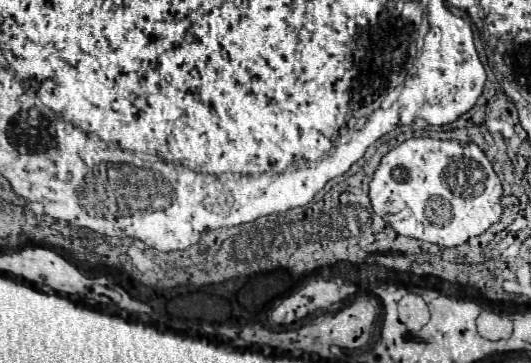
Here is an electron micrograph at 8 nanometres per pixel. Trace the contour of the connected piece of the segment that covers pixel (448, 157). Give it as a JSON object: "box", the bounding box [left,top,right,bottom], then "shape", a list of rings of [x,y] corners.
{"box":[369,138,501,246],"shape":[[[411,138],[387,152],[369,184],[369,198],[373,210],[393,226],[395,232],[439,246],[459,246],[467,238],[483,234],[501,218],[501,182],[495,176],[487,156],[477,144],[459,144],[455,140]]]}

